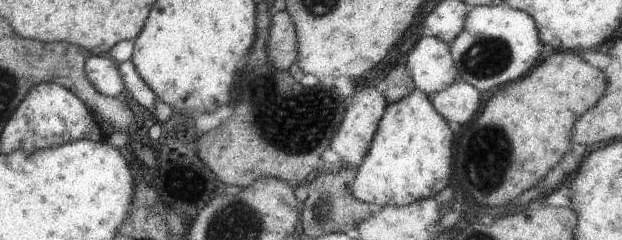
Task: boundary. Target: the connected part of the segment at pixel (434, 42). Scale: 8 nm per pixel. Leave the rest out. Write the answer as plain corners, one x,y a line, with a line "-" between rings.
424,34
416,40
407,58
417,89
430,96
444,91
459,76
459,67
452,59
451,45
437,37

